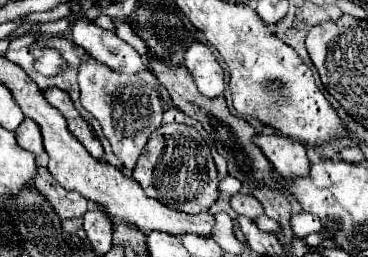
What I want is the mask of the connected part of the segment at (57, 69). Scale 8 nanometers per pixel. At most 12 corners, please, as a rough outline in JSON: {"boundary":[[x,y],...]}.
{"boundary":[[43,50],[35,70],[55,76],[67,70],[57,50]]}

